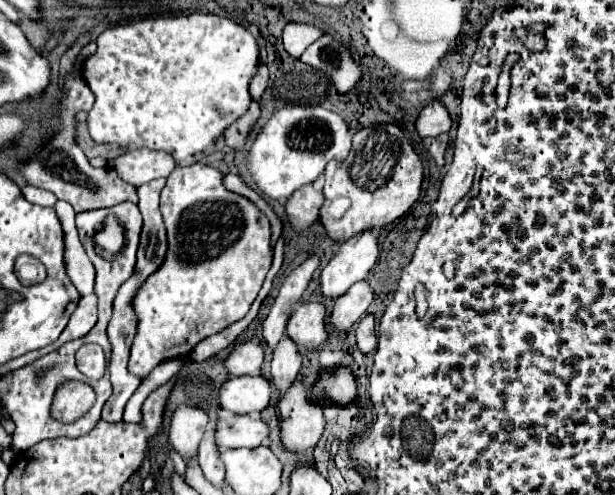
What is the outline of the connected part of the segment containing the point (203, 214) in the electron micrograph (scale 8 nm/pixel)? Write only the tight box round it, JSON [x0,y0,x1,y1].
[129,164,273,376]

